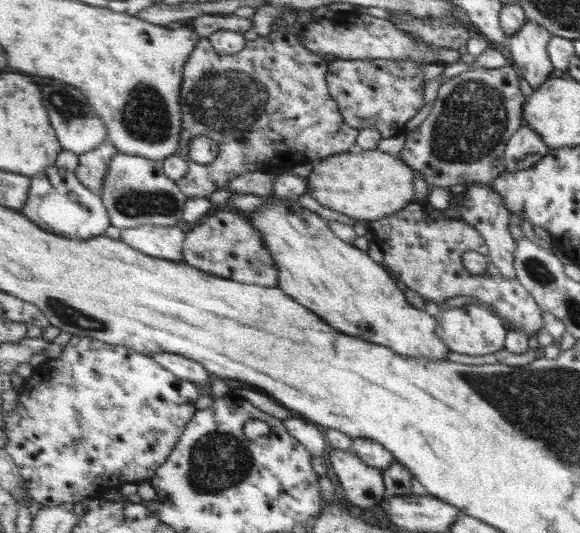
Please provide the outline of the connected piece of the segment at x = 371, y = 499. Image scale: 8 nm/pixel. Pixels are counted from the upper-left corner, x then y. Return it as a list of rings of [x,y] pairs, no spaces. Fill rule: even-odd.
[[[331,448],[329,461],[351,505],[373,510],[384,499],[386,485],[381,469],[368,466],[353,451],[341,449]]]

